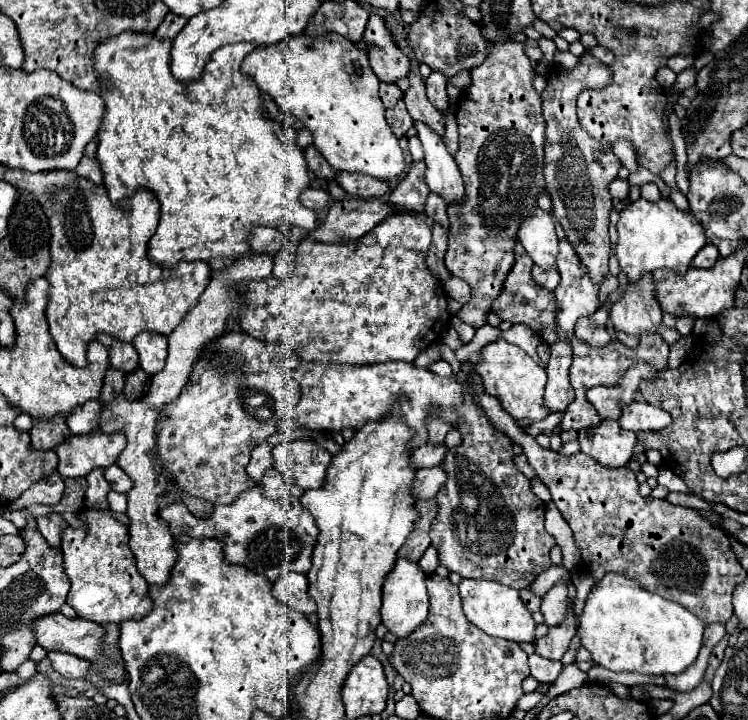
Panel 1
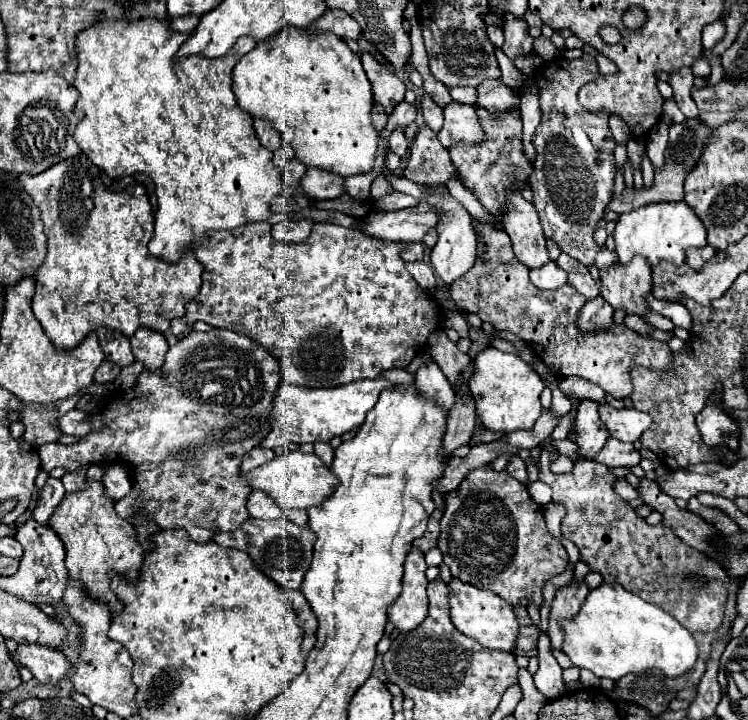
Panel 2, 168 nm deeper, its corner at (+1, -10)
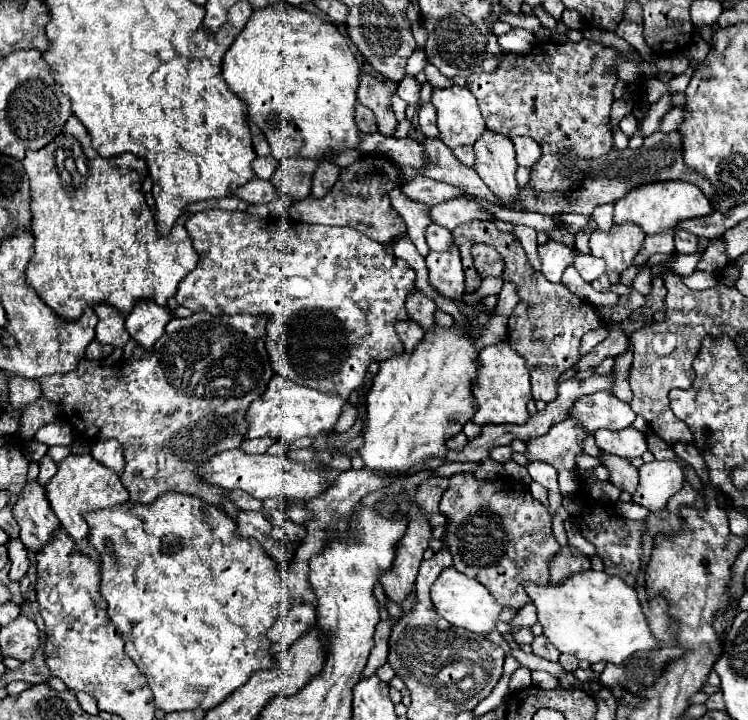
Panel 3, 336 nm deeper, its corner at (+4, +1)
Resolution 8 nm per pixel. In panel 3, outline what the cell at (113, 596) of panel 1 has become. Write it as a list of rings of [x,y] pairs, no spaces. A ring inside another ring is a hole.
[[[70,454],[62,462],[58,462],[58,472],[48,482],[46,498],[48,498],[54,514],[58,516],[62,528],[66,530],[66,534],[74,540],[76,550],[82,552],[84,556],[100,560],[98,552],[90,544],[88,522],[84,518],[84,512],[88,514],[88,512],[94,512],[94,510],[102,510],[102,508],[124,504],[128,500],[128,492],[120,484],[120,476],[116,472],[112,472],[110,468],[104,468],[102,464],[96,464],[96,460],[92,460],[90,454],[82,454],[82,456]]]

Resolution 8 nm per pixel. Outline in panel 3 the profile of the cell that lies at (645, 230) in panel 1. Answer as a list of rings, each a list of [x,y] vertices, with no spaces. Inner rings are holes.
[[[678,180],[676,184],[646,184],[644,188],[636,188],[636,192],[630,192],[628,196],[624,196],[624,200],[618,200],[614,204],[614,224],[634,222],[644,230],[644,234],[660,234],[666,230],[674,230],[682,220],[708,214],[712,214],[712,206],[708,198],[700,192],[700,188],[690,182]]]

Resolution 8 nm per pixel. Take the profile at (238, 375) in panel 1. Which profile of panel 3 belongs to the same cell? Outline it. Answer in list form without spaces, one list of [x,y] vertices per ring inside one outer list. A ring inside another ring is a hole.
[[[198,312],[188,318],[172,318],[162,338],[152,350],[136,348],[134,354],[120,364],[102,368],[100,362],[80,360],[74,372],[64,376],[46,376],[40,380],[44,398],[62,406],[64,416],[74,424],[80,438],[88,442],[118,440],[124,450],[126,468],[120,482],[130,494],[132,504],[152,504],[160,494],[180,492],[200,498],[208,506],[216,506],[236,520],[238,506],[228,500],[228,490],[208,484],[198,476],[198,466],[214,454],[238,448],[248,432],[246,410],[250,402],[264,394],[274,370],[266,352],[266,318],[264,316],[212,316]]]

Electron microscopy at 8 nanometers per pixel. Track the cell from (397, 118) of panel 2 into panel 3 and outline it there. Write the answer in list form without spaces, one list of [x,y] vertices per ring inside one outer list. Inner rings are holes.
[[[404,76],[404,80],[400,82],[396,94],[398,94],[404,102],[418,102],[418,98],[420,98],[420,84],[418,84],[416,78],[412,78],[412,76]]]

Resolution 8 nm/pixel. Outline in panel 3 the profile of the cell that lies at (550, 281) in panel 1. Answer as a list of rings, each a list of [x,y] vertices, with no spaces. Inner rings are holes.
[[[556,240],[538,246],[538,256],[542,260],[542,274],[550,282],[560,282],[562,272],[572,264],[572,248]]]

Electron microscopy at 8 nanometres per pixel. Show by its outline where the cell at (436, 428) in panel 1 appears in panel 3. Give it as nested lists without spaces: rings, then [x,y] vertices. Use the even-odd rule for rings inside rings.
[[[406,320],[406,322],[398,322],[396,324],[396,332],[404,342],[404,350],[406,352],[414,352],[414,348],[422,342],[424,338],[424,330],[414,322],[414,320]]]

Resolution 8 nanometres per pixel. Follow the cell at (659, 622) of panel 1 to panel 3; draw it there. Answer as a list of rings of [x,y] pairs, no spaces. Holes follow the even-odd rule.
[[[580,572],[576,576],[570,576],[568,582],[560,586],[534,586],[528,584],[528,596],[536,604],[538,610],[538,622],[544,626],[544,636],[566,654],[574,654],[578,660],[588,662],[612,662],[622,664],[626,658],[630,658],[634,652],[648,652],[654,648],[660,648],[660,640],[652,634],[648,620],[642,612],[638,594],[632,586],[628,586],[618,576],[608,576],[606,572]]]

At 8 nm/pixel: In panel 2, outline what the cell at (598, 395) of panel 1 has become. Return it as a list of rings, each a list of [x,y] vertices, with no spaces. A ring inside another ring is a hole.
[[[581,401],[575,417],[575,435],[569,437],[579,447],[583,459],[593,459],[593,455],[601,451],[603,443],[609,437],[607,429],[601,425],[597,407],[599,405],[595,401]]]

